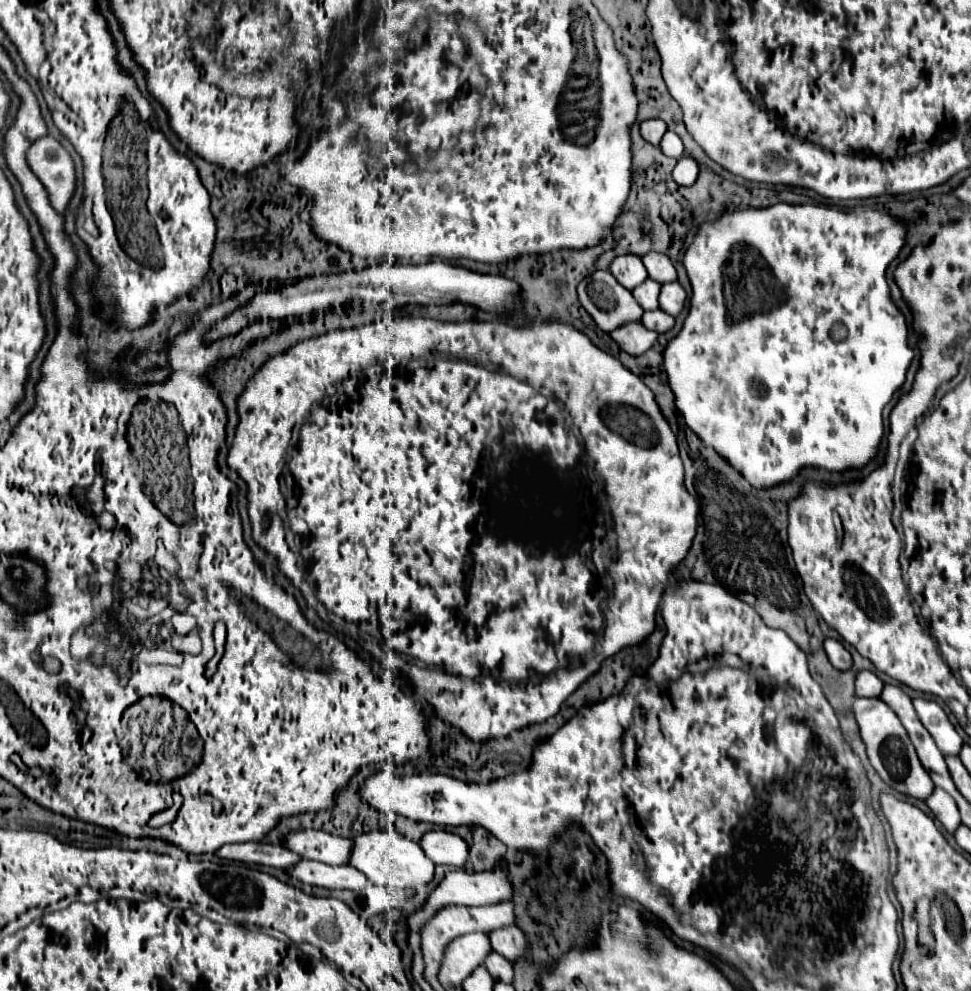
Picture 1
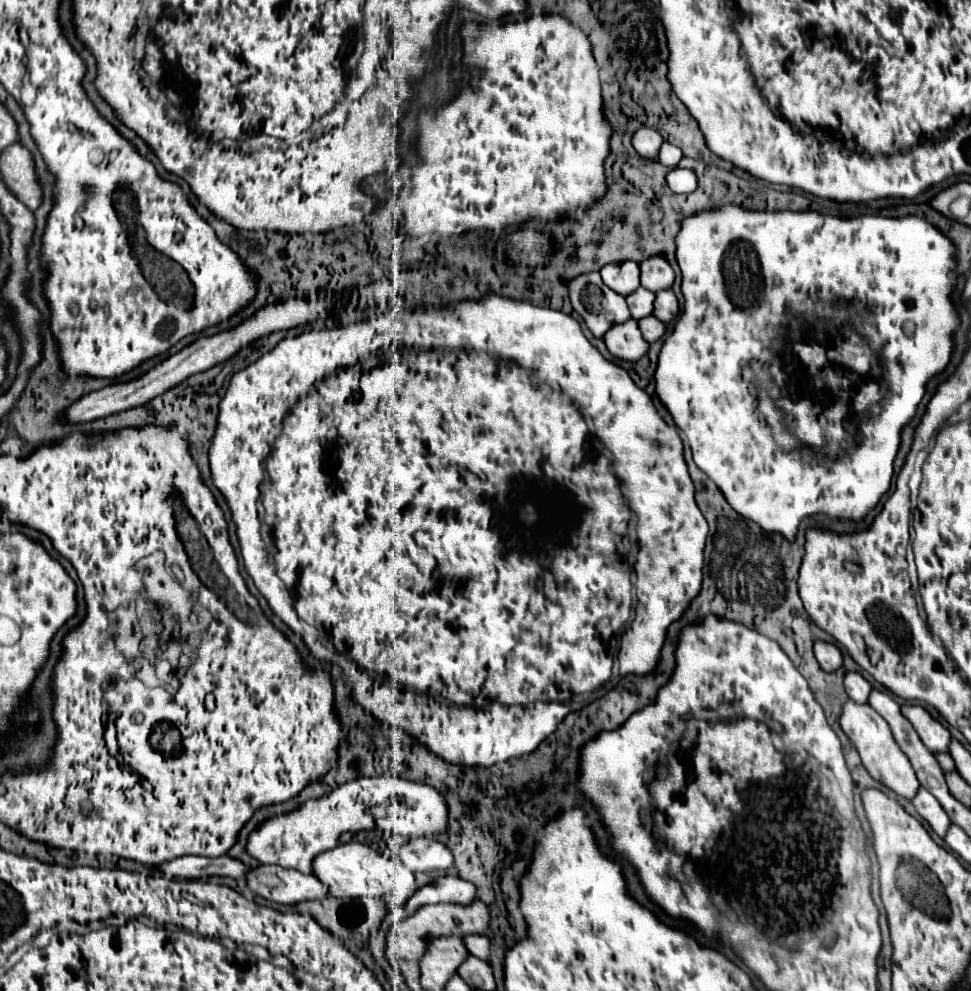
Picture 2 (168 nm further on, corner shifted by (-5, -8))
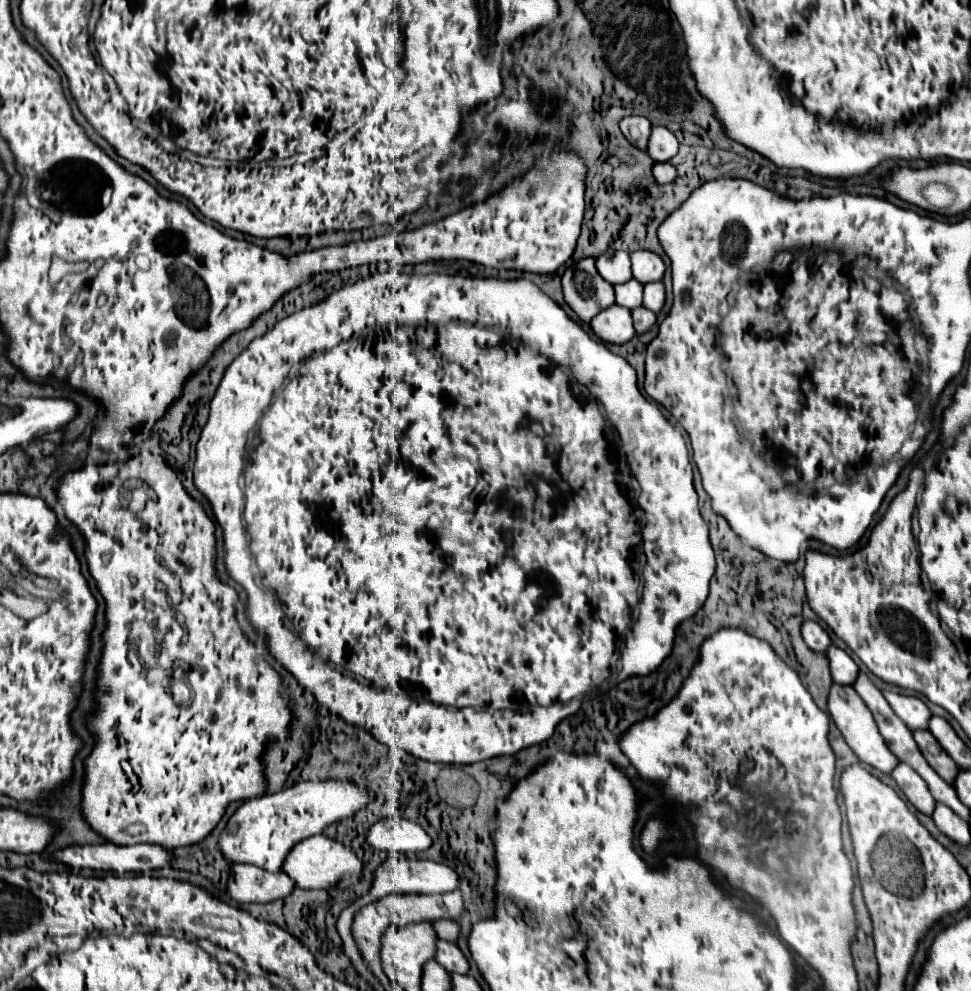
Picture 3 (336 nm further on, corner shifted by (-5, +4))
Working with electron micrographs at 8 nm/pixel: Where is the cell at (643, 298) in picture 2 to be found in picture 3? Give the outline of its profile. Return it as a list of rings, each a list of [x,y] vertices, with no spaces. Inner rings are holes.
[[[629,280],[625,284],[615,286],[615,304],[625,306],[629,310],[643,304],[643,284],[637,280]]]

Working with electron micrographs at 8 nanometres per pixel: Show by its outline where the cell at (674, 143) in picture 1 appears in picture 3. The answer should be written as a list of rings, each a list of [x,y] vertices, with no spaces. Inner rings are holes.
[[[653,126],[649,146],[647,146],[649,156],[655,162],[667,162],[677,154],[677,150],[679,150],[679,140],[673,136],[673,132],[661,126]]]

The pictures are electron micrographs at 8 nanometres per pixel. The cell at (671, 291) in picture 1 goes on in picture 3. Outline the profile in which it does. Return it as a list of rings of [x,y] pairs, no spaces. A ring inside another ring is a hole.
[[[651,282],[645,284],[645,296],[643,296],[643,306],[653,310],[655,314],[663,308],[665,304],[665,286],[663,282]]]

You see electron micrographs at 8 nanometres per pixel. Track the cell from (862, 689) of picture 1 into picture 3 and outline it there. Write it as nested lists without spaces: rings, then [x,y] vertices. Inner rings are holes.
[[[831,646],[827,650],[827,658],[829,658],[829,666],[831,666],[831,676],[833,682],[837,684],[853,684],[853,680],[857,680],[857,664],[853,662],[853,658],[843,652],[837,646]]]

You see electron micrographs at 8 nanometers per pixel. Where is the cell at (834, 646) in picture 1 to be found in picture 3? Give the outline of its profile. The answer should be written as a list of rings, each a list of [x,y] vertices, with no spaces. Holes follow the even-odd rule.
[[[805,620],[803,626],[801,626],[801,632],[803,632],[805,644],[807,644],[813,652],[825,654],[825,648],[831,646],[829,634],[827,634],[817,622],[813,622],[813,620]]]

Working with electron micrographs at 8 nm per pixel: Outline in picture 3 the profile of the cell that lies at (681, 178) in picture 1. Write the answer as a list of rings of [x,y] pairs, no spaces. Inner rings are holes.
[[[663,162],[663,164],[655,164],[653,174],[655,174],[655,180],[659,184],[671,184],[675,180],[675,176],[677,176],[677,170],[669,162]]]

